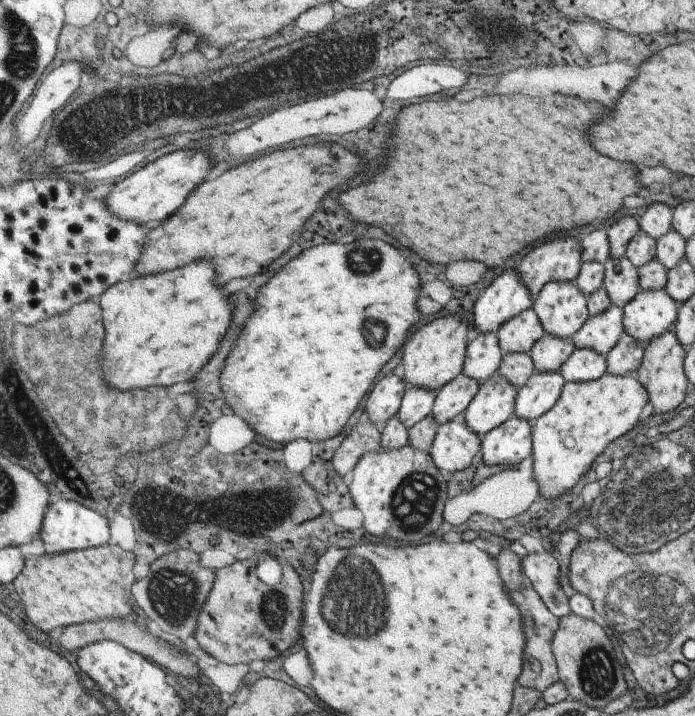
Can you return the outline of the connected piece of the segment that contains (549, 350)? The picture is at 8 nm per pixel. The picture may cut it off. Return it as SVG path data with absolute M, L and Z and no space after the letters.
M548 334L536 344L532 350L532 358L535 360L538 372L561 372L564 365L572 360L576 354L574 339L560 338L555 334Z

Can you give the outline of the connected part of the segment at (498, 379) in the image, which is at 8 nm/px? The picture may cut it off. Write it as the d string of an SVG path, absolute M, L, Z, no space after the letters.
M495 374L480 389L471 408L464 415L468 426L484 438L492 430L506 425L516 415L516 404L519 401L519 388L516 388L503 374Z

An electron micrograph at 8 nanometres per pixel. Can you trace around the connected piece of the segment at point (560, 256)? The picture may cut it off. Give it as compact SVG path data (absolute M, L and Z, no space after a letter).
M558 238L536 246L519 266L519 273L537 299L550 282L577 282L583 269L583 242Z

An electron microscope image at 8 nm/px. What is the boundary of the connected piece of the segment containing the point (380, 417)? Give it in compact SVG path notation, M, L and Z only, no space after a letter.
M390 373L381 379L380 386L376 386L368 399L367 412L370 420L381 428L394 421L403 408L403 400L409 388L409 382L398 374Z

